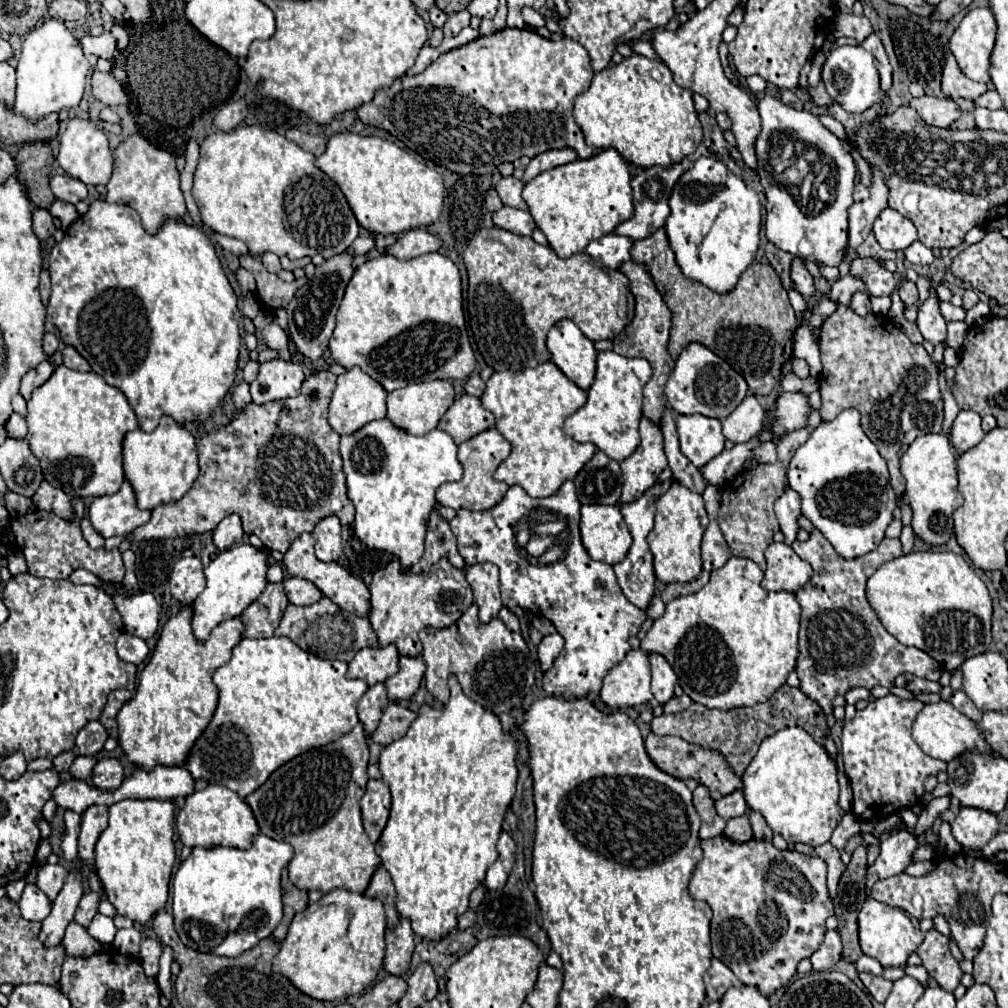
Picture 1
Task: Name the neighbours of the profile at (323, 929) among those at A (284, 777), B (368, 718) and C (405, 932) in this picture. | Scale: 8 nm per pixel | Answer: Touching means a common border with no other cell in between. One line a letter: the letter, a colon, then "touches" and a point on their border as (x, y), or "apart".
A: touches (344, 889)
B: apart
C: touches (385, 948)

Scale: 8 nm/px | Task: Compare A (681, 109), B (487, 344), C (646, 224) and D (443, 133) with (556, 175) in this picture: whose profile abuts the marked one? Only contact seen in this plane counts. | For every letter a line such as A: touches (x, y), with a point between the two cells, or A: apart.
A: touches (619, 154)
B: touches (563, 257)
C: touches (632, 203)
D: touches (589, 157)

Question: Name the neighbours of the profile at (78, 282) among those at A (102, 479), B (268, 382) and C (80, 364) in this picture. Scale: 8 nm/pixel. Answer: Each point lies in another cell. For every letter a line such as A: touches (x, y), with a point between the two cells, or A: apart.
A: touches (120, 391)
B: apart
C: touches (80, 354)

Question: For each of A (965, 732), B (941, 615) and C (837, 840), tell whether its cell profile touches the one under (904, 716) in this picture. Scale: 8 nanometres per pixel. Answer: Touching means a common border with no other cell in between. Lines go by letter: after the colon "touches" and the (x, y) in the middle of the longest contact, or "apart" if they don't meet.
A: touches (918, 744)
B: apart
C: touches (855, 817)

